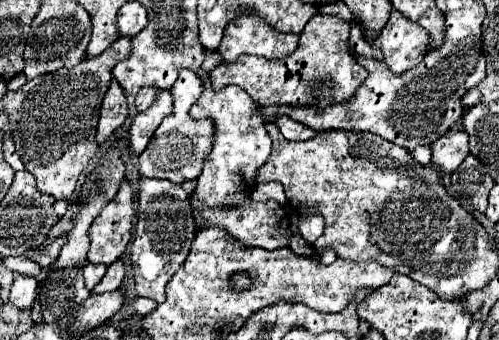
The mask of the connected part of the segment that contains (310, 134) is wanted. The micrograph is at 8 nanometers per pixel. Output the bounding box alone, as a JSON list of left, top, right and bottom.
[275,118,317,140]

